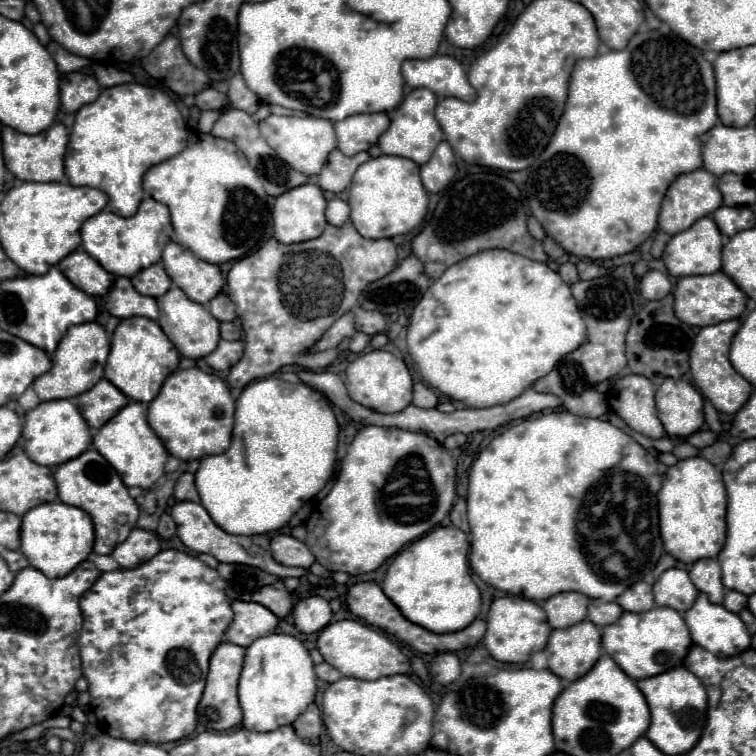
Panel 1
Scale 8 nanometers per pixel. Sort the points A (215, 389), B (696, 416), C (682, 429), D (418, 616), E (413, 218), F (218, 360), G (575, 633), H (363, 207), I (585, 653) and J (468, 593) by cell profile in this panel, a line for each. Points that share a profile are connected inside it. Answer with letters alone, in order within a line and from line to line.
A
B C
D J
E H
F
G I

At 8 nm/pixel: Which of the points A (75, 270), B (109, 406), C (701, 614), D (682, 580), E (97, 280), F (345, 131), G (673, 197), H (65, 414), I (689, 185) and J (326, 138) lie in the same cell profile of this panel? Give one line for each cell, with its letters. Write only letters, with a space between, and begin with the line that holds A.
A E
B
C
D
F
G I
H
J

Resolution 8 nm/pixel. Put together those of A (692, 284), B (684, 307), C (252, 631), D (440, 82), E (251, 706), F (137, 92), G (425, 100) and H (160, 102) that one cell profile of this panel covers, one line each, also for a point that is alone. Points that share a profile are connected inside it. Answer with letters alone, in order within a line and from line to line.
A B
C
D
E
F H
G

